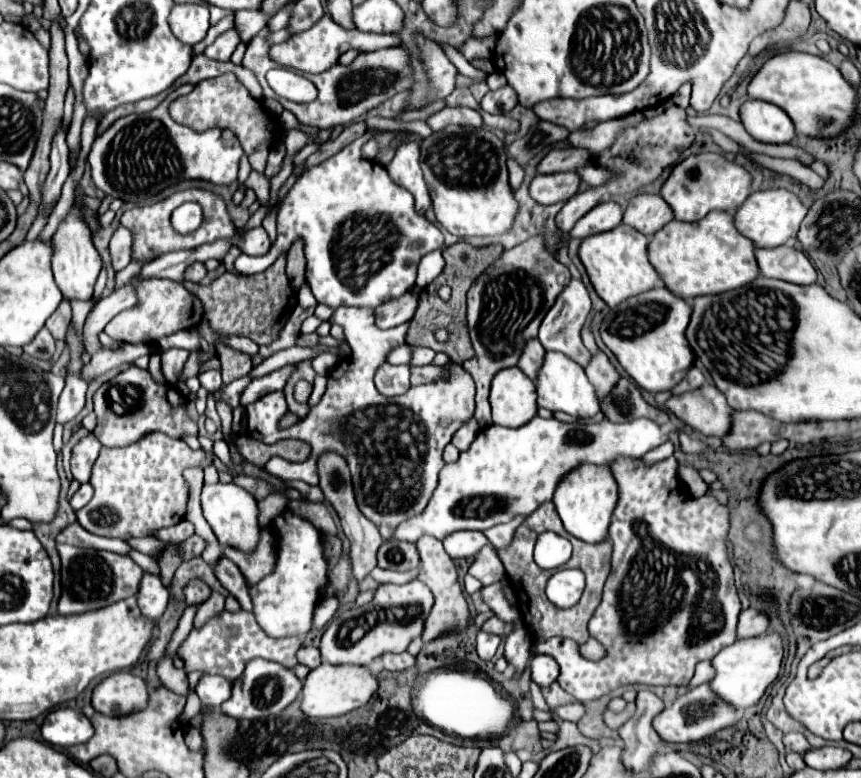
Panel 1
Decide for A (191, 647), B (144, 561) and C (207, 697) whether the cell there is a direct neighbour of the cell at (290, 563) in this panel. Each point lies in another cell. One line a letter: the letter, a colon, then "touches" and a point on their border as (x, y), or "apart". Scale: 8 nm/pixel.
A: touches (268, 633)
B: apart
C: apart

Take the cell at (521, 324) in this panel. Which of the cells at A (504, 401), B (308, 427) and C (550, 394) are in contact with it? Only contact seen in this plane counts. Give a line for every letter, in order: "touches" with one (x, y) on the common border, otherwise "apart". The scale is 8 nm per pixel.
A: touches (490, 389)
B: touches (474, 386)
C: apart

